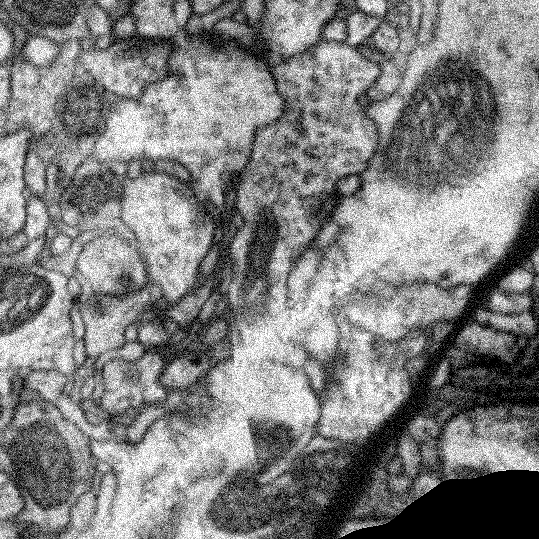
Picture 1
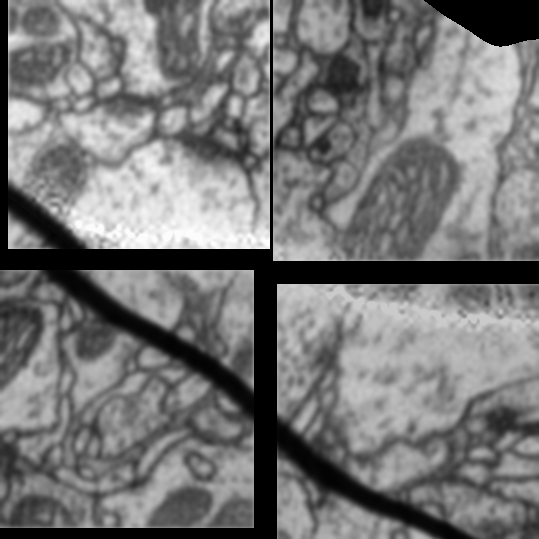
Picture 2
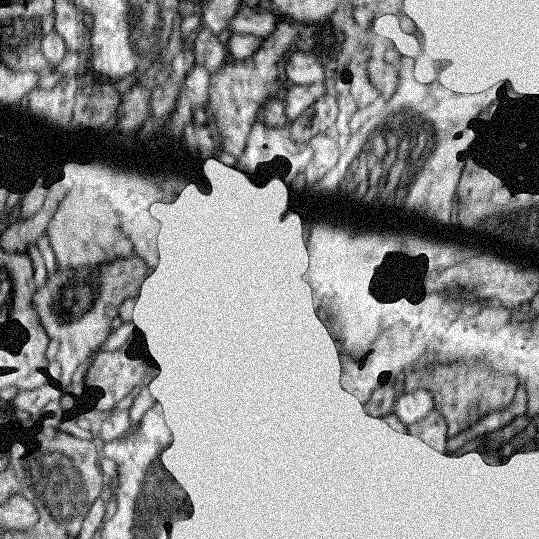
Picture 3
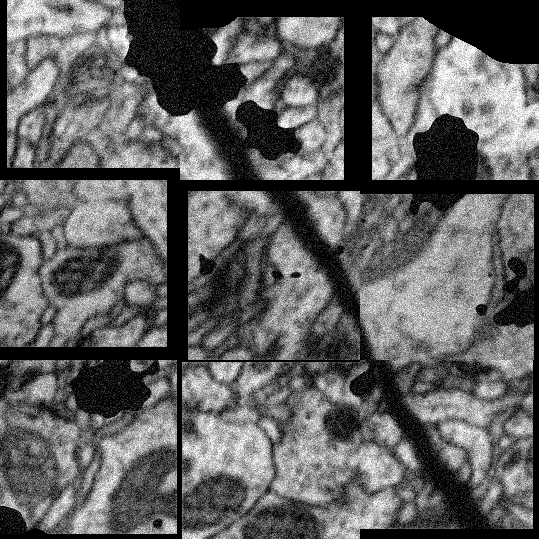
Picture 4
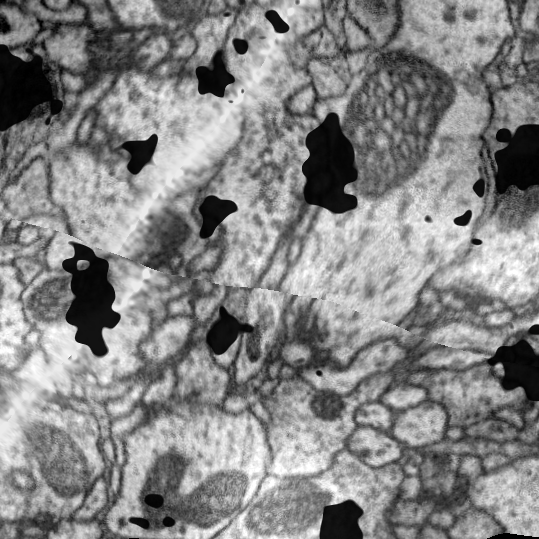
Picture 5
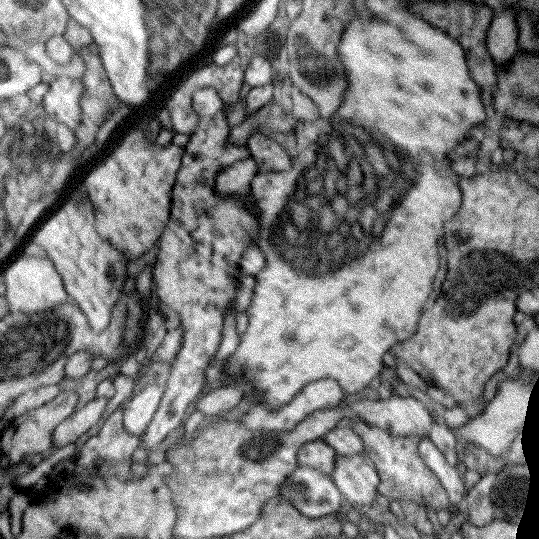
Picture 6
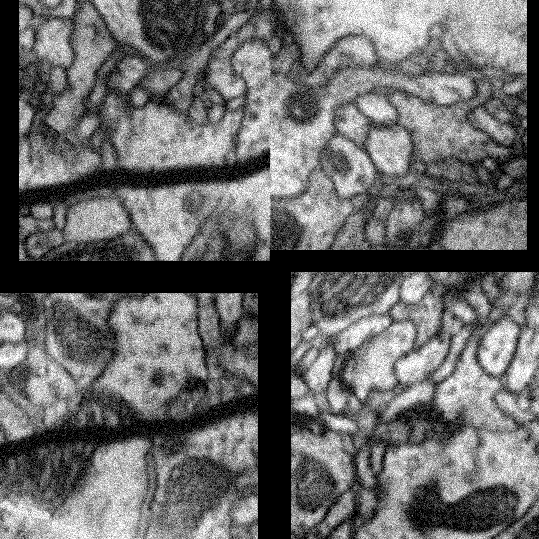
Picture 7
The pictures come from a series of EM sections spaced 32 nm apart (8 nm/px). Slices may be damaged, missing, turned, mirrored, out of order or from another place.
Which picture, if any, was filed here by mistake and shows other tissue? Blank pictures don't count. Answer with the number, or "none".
none

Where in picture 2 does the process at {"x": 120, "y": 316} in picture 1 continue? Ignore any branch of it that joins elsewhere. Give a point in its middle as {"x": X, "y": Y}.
{"x": 96, "y": 371}

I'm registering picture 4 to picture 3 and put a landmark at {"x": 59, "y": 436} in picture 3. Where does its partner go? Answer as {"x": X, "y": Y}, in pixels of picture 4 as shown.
{"x": 43, "y": 413}

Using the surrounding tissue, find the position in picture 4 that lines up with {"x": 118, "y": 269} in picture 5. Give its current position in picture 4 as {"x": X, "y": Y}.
{"x": 135, "y": 250}

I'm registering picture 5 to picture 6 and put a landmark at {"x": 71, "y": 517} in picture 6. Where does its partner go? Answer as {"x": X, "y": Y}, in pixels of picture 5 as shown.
{"x": 173, "y": 451}

